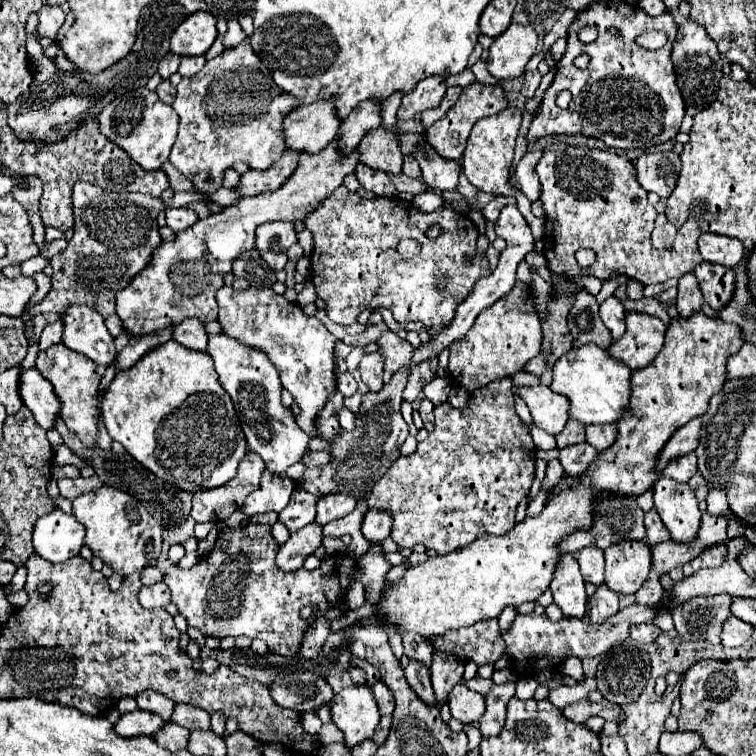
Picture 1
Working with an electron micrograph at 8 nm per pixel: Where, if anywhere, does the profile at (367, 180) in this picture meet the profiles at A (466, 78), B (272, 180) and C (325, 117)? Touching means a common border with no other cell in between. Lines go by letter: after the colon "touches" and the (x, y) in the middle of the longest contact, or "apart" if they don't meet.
A: apart
B: apart
C: apart

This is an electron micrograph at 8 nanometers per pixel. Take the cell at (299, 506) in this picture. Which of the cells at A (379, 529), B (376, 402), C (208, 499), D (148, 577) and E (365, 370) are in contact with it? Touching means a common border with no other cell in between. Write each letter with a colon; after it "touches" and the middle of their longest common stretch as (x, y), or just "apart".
A: apart
B: touches (309, 491)
C: apart
D: apart
E: apart

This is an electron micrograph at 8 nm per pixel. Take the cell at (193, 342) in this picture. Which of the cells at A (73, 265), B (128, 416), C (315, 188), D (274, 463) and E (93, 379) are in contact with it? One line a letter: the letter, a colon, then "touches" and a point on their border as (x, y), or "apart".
A: apart
B: touches (187, 346)
C: touches (191, 317)
D: touches (207, 343)
E: apart

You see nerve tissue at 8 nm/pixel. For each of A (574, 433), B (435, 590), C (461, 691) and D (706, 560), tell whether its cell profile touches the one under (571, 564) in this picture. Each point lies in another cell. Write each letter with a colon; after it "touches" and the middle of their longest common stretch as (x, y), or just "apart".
A: apart
B: touches (554, 570)
C: apart
D: apart

